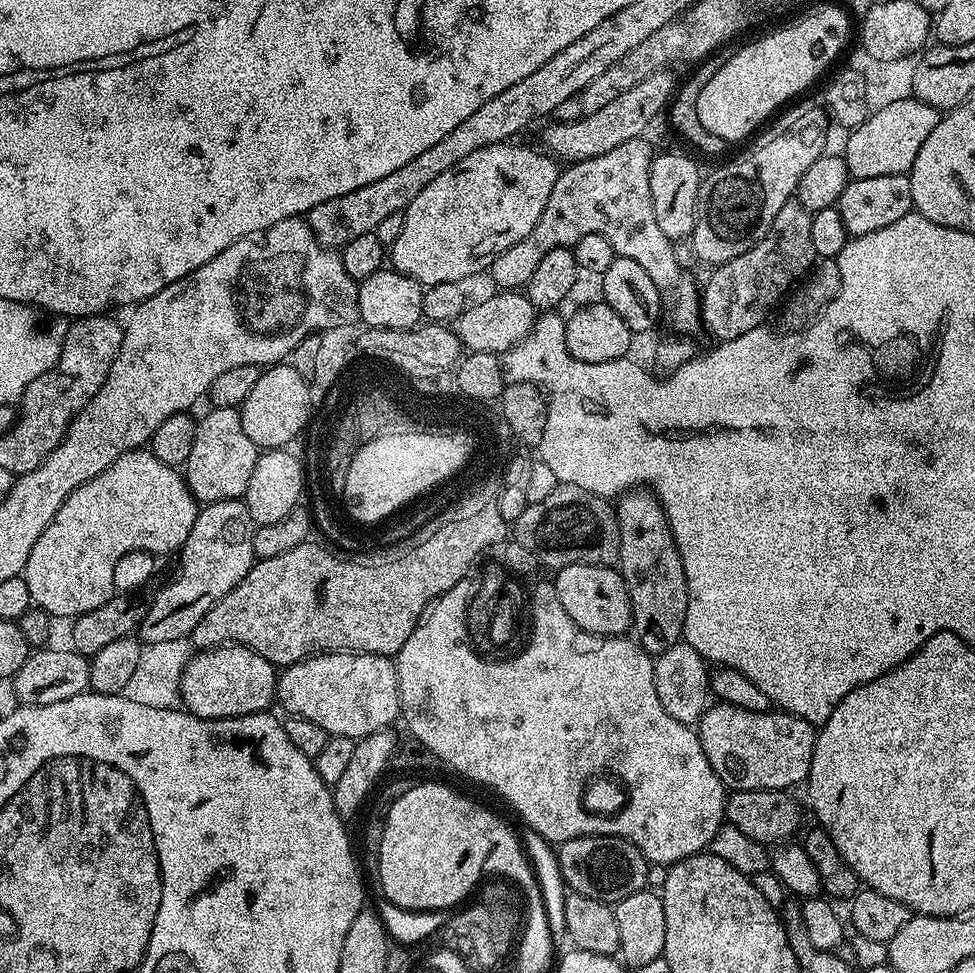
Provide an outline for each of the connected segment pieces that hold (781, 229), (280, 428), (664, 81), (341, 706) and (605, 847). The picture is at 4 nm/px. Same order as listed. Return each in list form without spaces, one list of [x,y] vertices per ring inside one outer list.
[[[795,198],[788,200],[786,206],[778,210],[767,234],[750,250],[746,250],[746,254],[738,254],[738,258],[730,258],[730,262],[717,264],[709,271],[712,273],[709,274],[708,281],[702,284],[700,294],[700,319],[703,327],[708,327],[713,341],[740,340],[742,334],[757,331],[763,325],[760,323],[771,314],[772,307],[777,303],[776,308],[785,299],[789,289],[799,285],[812,272],[818,257],[810,235],[811,221],[812,213],[807,212]]]
[[[277,362],[265,367],[260,373],[252,395],[239,409],[242,430],[261,450],[284,450],[304,427],[309,427],[314,413],[309,381],[288,362]]]
[[[671,71],[655,72],[650,74],[638,86],[630,86],[626,94],[618,94],[614,102],[602,106],[590,114],[585,120],[565,120],[552,122],[544,132],[543,151],[556,157],[560,162],[575,162],[586,158],[598,158],[598,154],[607,154],[614,150],[614,146],[622,146],[622,142],[640,138],[646,127],[646,122],[654,114],[664,112],[669,107],[670,101],[678,87],[678,80],[672,77]]]
[[[321,652],[319,656],[308,656],[305,660],[300,660],[296,664],[287,665],[276,677],[276,700],[278,704],[285,708],[285,713],[288,716],[310,718],[310,722],[315,722],[317,726],[322,726],[322,730],[326,730],[329,736],[345,736],[355,741],[375,732],[391,729],[393,727],[392,723],[401,719],[398,674],[396,673],[395,663],[387,656],[372,656],[369,652]]]
[[[579,836],[563,841],[556,848],[568,892],[586,894],[604,904],[617,905],[630,894],[645,891],[650,865],[648,859],[629,840],[617,836]]]

